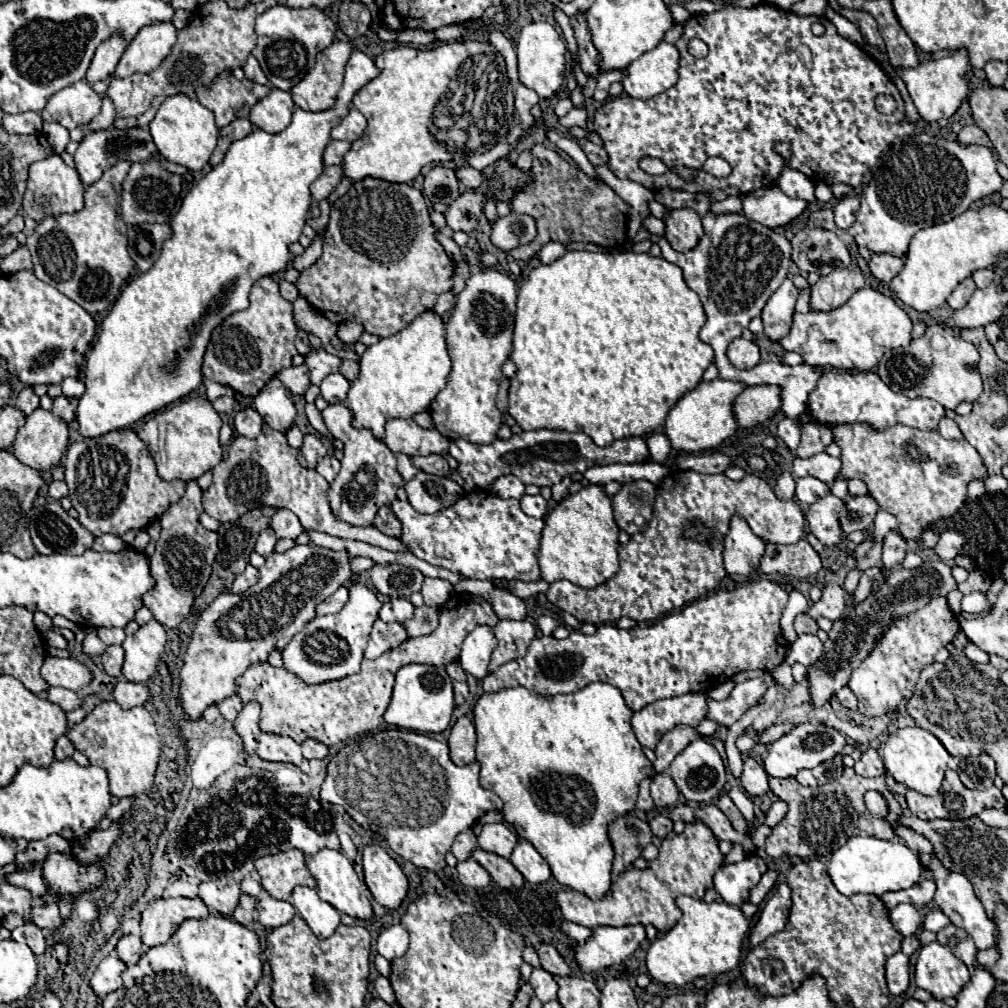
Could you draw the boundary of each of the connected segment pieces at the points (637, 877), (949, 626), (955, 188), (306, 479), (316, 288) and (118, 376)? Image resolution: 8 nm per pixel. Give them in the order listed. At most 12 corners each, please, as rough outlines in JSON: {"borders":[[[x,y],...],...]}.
{"borders":[[[694,820],[660,844],[656,874],[622,872],[600,898],[560,890],[570,922],[680,920],[676,896],[704,898],[724,864],[712,830]],[[936,596],[898,620],[850,678],[862,714],[888,714],[960,624]],[[916,134],[878,160],[848,228],[904,258],[1002,188],[988,148]],[[284,432],[236,436],[214,468],[204,512],[232,522],[254,508],[296,512],[304,528],[408,548],[342,522],[324,476],[302,468]],[[364,178],[298,294],[388,338],[452,290],[420,190]],[[336,106],[234,140],[86,358],[84,438],[202,384],[212,330],[286,268]]]}

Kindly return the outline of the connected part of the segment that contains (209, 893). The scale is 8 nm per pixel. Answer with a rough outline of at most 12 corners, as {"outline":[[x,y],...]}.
{"outline":[[228,878],[200,884],[198,896],[222,916],[238,904],[240,884]]}

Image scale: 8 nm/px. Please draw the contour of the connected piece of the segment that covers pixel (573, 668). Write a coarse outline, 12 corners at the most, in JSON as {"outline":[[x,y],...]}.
{"outline":[[710,592],[646,628],[534,638],[484,692],[592,682],[630,710],[786,658],[788,592]]}

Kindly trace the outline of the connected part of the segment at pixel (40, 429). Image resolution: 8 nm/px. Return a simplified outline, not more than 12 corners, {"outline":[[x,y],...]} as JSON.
{"outline":[[36,408],[14,440],[22,464],[40,472],[58,466],[68,426]]}

